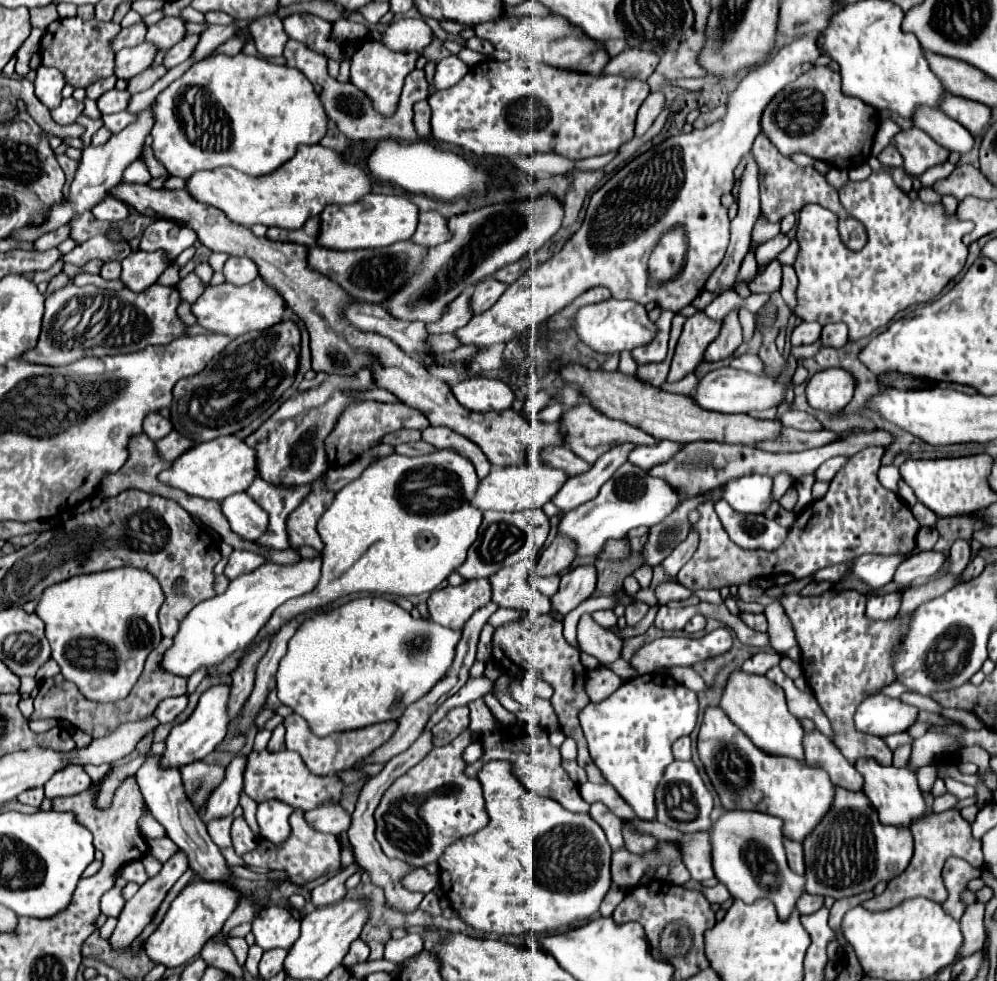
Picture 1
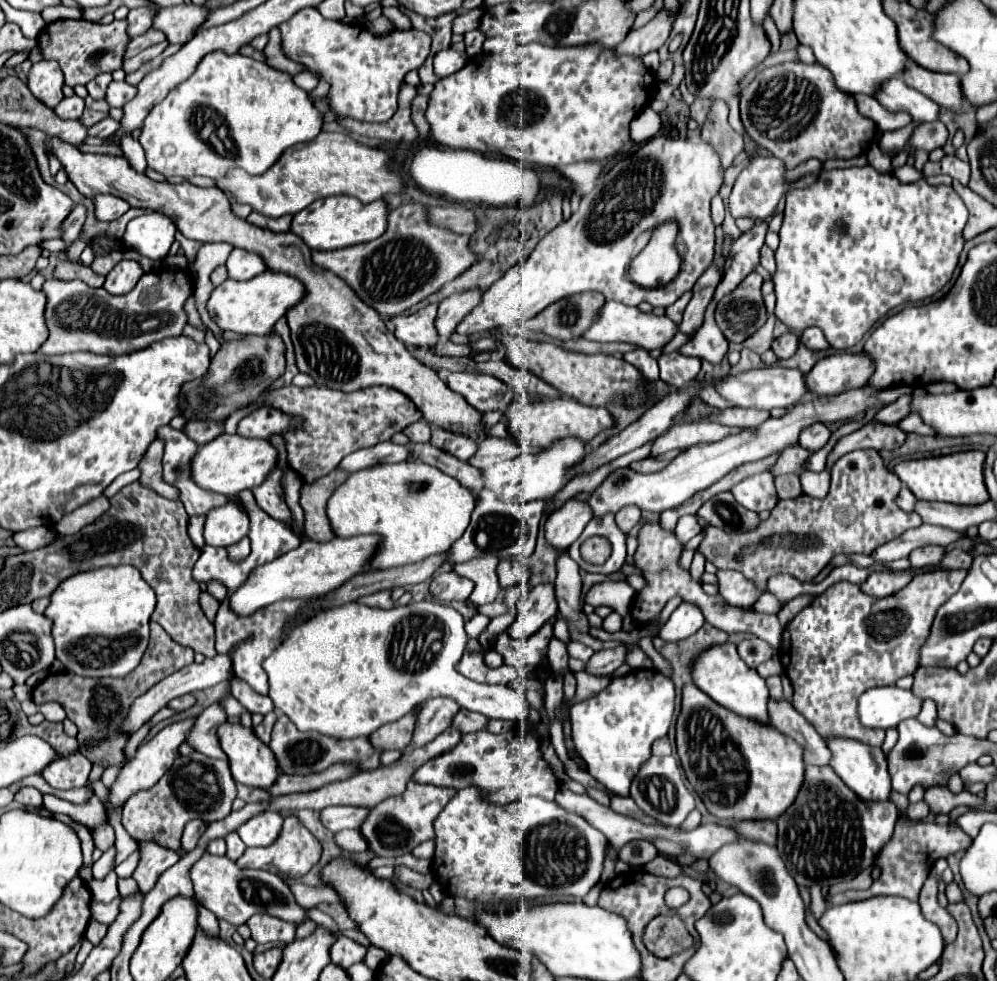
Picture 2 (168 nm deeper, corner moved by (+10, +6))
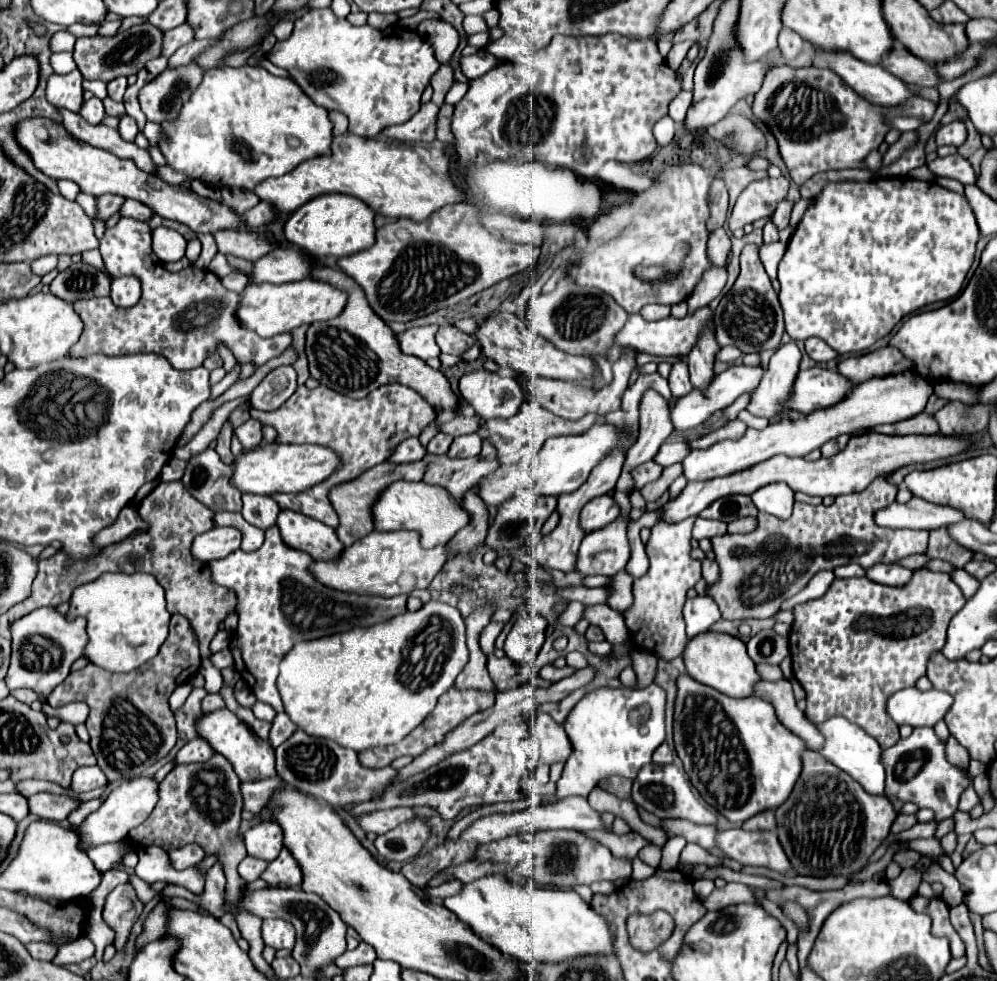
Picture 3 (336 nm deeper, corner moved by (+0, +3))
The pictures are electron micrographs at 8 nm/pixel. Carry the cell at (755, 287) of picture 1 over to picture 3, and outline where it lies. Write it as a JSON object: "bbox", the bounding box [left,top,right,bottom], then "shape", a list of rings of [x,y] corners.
{"bbox":[715,244,785,352],"shape":[[[747,244],[741,252],[741,274],[735,286],[721,298],[715,316],[715,336],[719,346],[737,346],[741,352],[761,352],[775,350],[785,332],[783,312],[777,300],[777,294],[771,286],[771,280],[759,260],[759,250],[753,244]]]}

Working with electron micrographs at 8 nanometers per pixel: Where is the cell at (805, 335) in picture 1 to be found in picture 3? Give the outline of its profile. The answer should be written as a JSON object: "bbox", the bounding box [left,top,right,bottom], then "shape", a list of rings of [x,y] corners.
{"bbox":[747,340,801,418],"shape":[[[793,340],[789,344],[779,346],[777,352],[771,356],[771,362],[761,378],[761,384],[753,392],[747,410],[763,418],[781,414],[785,410],[781,408],[781,400],[785,400],[791,392],[795,374],[799,372],[799,362],[801,362],[801,350]]]}

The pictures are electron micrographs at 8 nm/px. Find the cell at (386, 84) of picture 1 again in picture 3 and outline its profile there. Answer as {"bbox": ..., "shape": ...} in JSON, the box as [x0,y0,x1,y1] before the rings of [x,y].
{"bbox":[267,8,439,136],"shape":[[[329,8],[309,10],[303,18],[295,22],[293,34],[273,46],[267,58],[285,68],[291,78],[303,88],[303,92],[319,106],[327,110],[343,112],[349,118],[349,126],[357,136],[377,136],[385,126],[407,122],[421,104],[421,94],[429,84],[431,76],[439,70],[439,60],[435,58],[433,46],[403,26],[389,26],[383,30],[365,26],[353,26],[347,18],[337,18]]]}

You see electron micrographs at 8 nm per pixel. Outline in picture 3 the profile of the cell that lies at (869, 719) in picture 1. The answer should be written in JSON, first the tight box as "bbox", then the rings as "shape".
{"bbox":[887,688,953,726],"shape":[[[905,688],[887,700],[887,714],[897,724],[909,726],[935,726],[943,720],[953,698],[941,690],[921,692],[917,688]]]}

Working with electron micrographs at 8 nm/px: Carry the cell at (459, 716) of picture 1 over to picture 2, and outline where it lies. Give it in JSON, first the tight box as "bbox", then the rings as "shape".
{"bbox":[453,709,489,733],"shape":[[[463,709],[461,713],[457,713],[457,719],[453,719],[453,723],[457,723],[457,727],[461,727],[461,731],[465,731],[465,733],[475,733],[475,731],[483,731],[487,727],[489,719],[485,715]]]}

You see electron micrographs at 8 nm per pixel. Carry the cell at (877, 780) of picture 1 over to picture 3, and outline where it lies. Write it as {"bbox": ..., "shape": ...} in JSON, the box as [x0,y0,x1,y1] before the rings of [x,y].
{"bbox":[817,716,885,796],"shape":[[[843,716],[829,718],[827,722],[817,726],[821,734],[825,736],[825,746],[821,748],[821,754],[831,760],[835,766],[845,770],[853,780],[857,780],[869,794],[883,796],[885,794],[885,766],[881,762],[881,746],[875,738],[871,738],[865,730],[851,724]]]}

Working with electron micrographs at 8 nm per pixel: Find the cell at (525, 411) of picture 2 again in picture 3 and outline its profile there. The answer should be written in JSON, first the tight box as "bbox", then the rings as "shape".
{"bbox":[483,402,599,464],"shape":[[[523,402],[515,416],[487,420],[487,422],[483,422],[483,428],[485,428],[487,438],[491,440],[491,444],[497,448],[499,462],[501,464],[515,464],[515,462],[521,462],[527,456],[537,454],[547,438],[583,434],[585,430],[589,430],[597,422],[597,418],[599,418],[597,414],[587,414],[587,416],[583,416],[579,420],[567,420],[567,418],[559,418],[559,416],[551,414],[549,410],[543,410],[539,404]]]}

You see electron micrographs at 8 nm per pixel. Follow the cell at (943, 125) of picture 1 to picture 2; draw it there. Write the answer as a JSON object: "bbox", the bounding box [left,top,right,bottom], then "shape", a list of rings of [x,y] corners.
{"bbox":[873,79,939,121],"shape":[[[887,79],[873,95],[887,111],[907,111],[917,121],[935,121],[939,105],[901,79]]]}

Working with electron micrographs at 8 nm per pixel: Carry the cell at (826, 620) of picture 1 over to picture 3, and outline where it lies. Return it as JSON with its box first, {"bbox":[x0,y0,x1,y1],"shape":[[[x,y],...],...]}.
{"bbox":[789,570,963,750],"shape":[[[915,570],[913,580],[903,588],[875,584],[869,578],[835,578],[821,598],[797,604],[795,622],[789,634],[789,650],[793,658],[793,674],[807,692],[805,716],[813,724],[821,724],[831,716],[845,716],[873,736],[883,750],[897,744],[899,728],[889,718],[885,700],[897,690],[915,686],[915,682],[925,676],[929,656],[945,646],[949,620],[963,608],[963,604],[963,592],[949,574],[929,570]]]}

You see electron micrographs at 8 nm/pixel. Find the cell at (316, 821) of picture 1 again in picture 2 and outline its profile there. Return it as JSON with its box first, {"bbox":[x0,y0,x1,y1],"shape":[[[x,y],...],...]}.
{"bbox":[321,807,369,833],"shape":[[[327,807],[321,811],[321,819],[327,829],[337,833],[343,829],[359,829],[369,813],[369,807]]]}

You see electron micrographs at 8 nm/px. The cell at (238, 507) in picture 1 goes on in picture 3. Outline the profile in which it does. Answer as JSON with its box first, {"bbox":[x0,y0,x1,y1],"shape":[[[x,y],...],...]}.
{"bbox":[191,526,243,562],"shape":[[[233,526],[213,528],[193,540],[191,552],[197,560],[211,562],[239,550],[241,540],[243,540],[243,534],[239,534],[239,530],[235,530]]]}

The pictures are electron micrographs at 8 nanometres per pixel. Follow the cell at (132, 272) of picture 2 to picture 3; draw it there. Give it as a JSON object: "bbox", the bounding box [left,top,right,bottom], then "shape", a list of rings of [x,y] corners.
{"bbox":[111,276,141,308],"shape":[[[121,276],[111,282],[111,300],[121,308],[131,308],[141,298],[141,280],[137,276]]]}

